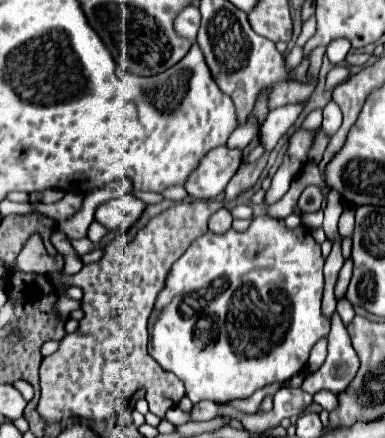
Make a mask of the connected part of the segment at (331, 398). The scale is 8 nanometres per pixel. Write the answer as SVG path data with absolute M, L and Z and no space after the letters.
M321 390L321 392L317 392L313 396L314 402L323 406L327 412L331 412L333 408L335 408L335 404L337 404L337 396L333 394L333 392L329 392L329 390Z

